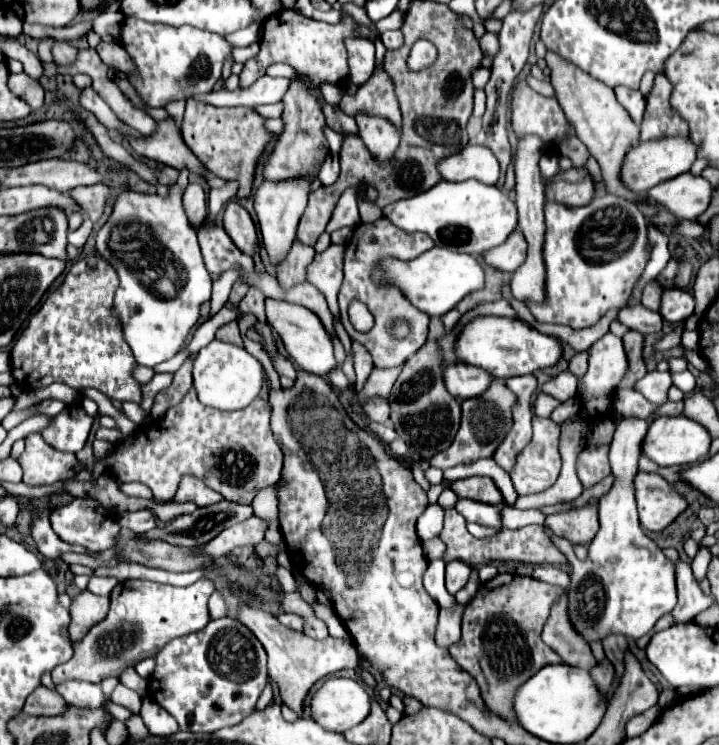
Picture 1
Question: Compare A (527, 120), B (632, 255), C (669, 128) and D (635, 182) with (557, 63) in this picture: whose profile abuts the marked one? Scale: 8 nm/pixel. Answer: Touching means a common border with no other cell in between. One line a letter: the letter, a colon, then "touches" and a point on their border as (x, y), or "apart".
A: touches (562, 110)
B: touches (621, 197)
C: touches (640, 132)
D: touches (621, 169)

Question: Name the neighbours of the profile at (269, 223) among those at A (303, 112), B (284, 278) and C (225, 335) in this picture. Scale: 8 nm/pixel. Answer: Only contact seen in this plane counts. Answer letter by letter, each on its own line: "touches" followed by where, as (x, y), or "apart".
A: touches (289, 179)
B: touches (287, 255)
C: apart

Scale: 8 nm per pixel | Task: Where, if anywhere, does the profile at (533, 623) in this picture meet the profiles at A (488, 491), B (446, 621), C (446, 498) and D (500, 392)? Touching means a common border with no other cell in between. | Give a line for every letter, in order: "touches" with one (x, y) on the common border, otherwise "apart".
A: apart
B: touches (460, 628)
C: apart
D: apart

